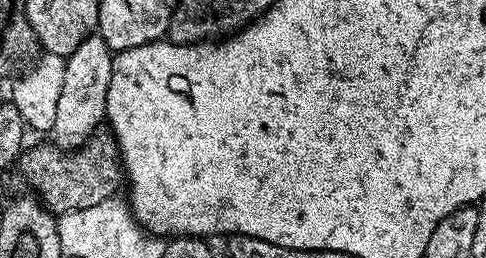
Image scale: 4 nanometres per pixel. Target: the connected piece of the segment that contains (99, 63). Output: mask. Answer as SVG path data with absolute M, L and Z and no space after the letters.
M97 33L81 41L73 53L66 56L65 77L61 97L58 98L57 119L54 134L60 135L58 146L64 149L78 149L99 130L107 113L107 94L111 80L112 51Z

